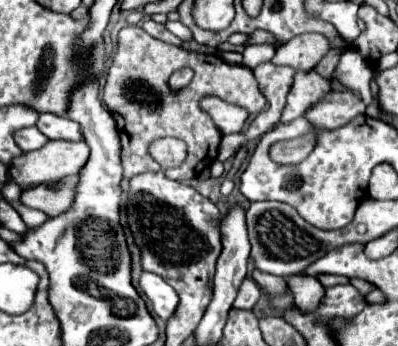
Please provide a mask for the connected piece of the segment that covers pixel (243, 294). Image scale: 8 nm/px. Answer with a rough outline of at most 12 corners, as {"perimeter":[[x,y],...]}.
{"perimeter":[[250,278],[238,288],[234,308],[254,308],[256,284]]}

